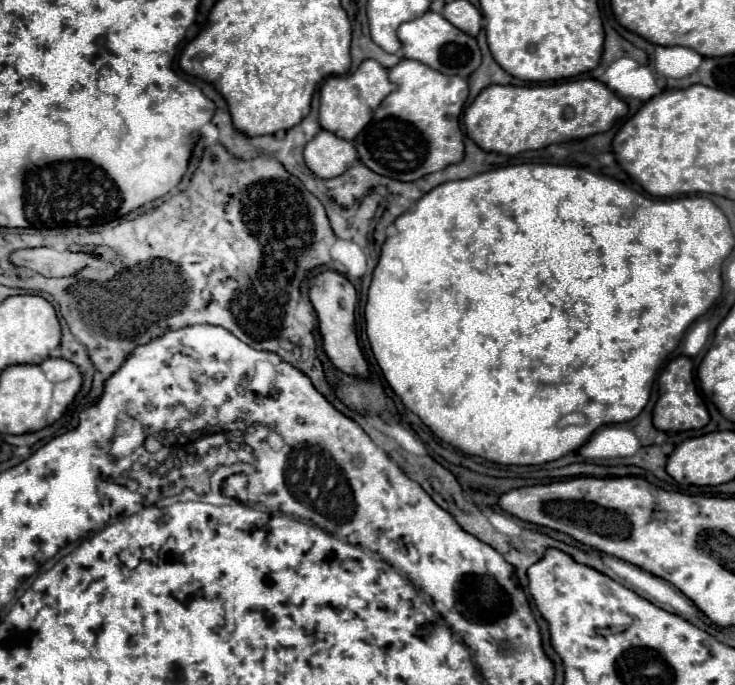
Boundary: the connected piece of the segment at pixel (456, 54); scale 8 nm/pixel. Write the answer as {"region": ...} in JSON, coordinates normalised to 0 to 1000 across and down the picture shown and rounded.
{"region":[[[582,15],[580,20],[550,32],[541,41],[541,55],[547,61],[547,79],[550,85],[569,88],[601,108],[620,108],[629,114],[637,114],[639,105],[645,105],[653,93],[653,70],[648,64],[648,55],[634,53],[629,44],[618,41],[604,23]]]}

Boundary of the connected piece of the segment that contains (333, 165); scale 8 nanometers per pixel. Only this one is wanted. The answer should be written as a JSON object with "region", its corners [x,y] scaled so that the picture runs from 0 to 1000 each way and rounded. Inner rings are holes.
{"region":[[[435,190],[416,210],[414,234],[433,260],[457,260],[487,234],[487,225],[476,204],[465,204],[452,193]]]}

